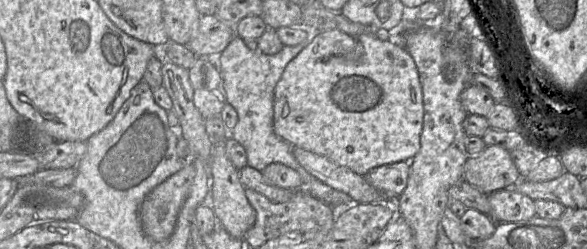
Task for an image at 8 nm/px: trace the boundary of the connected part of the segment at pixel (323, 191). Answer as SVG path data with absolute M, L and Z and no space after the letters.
M235 35L214 60L223 80L226 102L236 110L238 115L238 122L235 128L229 132L229 136L244 147L247 154L247 166L260 172L272 163L280 163L294 169L300 174L305 191L331 206L336 213L341 213L353 204L349 197L311 176L295 159L292 152L293 147L279 138L273 129L275 87L288 63L308 44L309 40L296 46L284 46L275 55L265 55L259 49L250 50L243 39Z

